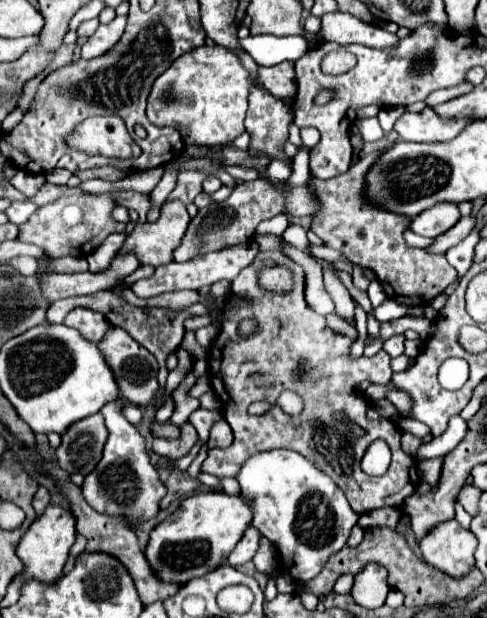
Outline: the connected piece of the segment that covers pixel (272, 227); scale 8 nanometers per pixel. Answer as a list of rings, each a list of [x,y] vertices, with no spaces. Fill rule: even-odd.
[[[279,214],[271,219],[262,221],[254,234],[254,237],[257,237],[258,234],[273,233],[281,236],[283,232],[288,227],[288,217],[284,214]]]

